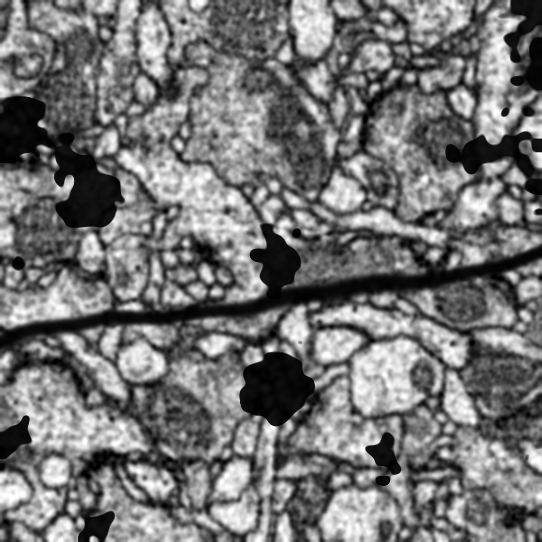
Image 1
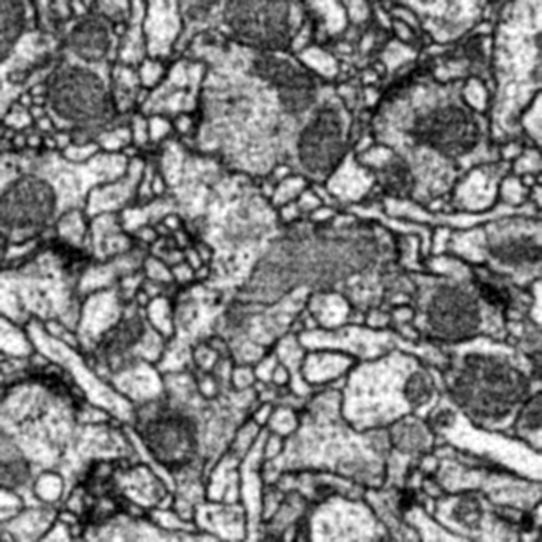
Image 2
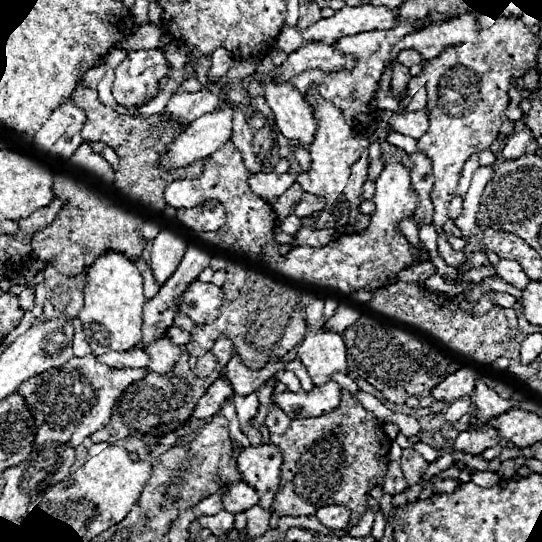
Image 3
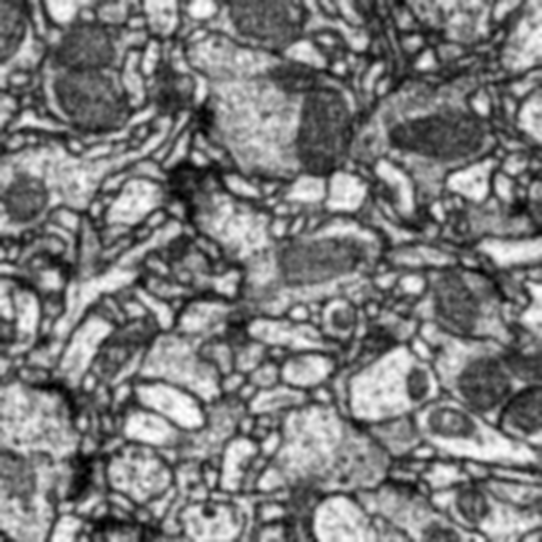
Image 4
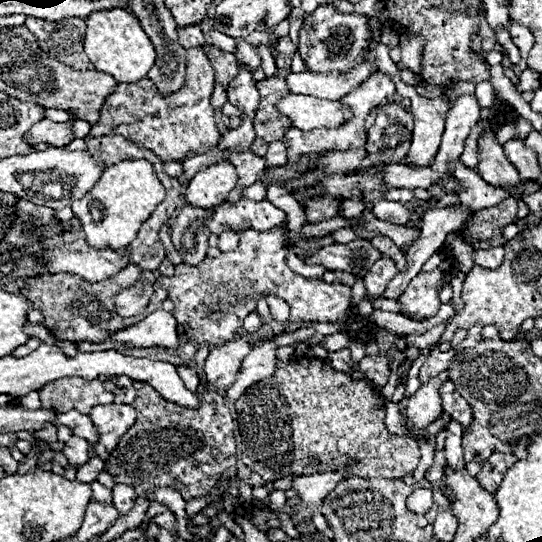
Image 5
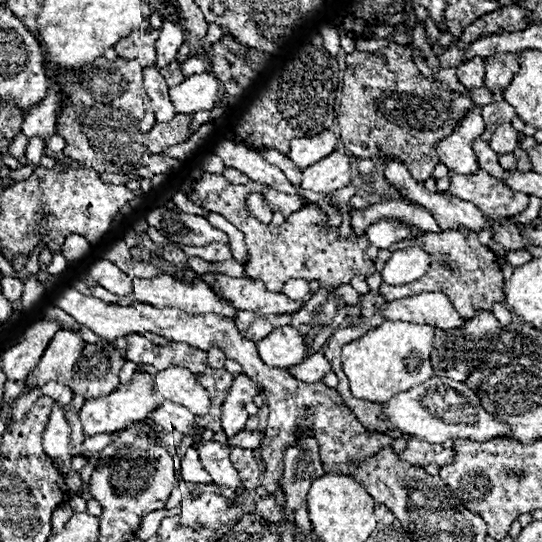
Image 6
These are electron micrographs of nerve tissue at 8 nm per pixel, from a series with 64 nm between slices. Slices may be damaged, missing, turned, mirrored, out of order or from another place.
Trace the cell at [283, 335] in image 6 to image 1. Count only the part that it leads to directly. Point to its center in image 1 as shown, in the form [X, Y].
[335, 346]

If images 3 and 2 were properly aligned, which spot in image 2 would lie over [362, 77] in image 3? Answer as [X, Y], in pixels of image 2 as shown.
[31, 285]

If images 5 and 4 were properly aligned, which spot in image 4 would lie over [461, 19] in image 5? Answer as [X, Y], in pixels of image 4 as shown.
[11, 450]

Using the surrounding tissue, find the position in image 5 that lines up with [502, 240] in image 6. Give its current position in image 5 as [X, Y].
[51, 356]

